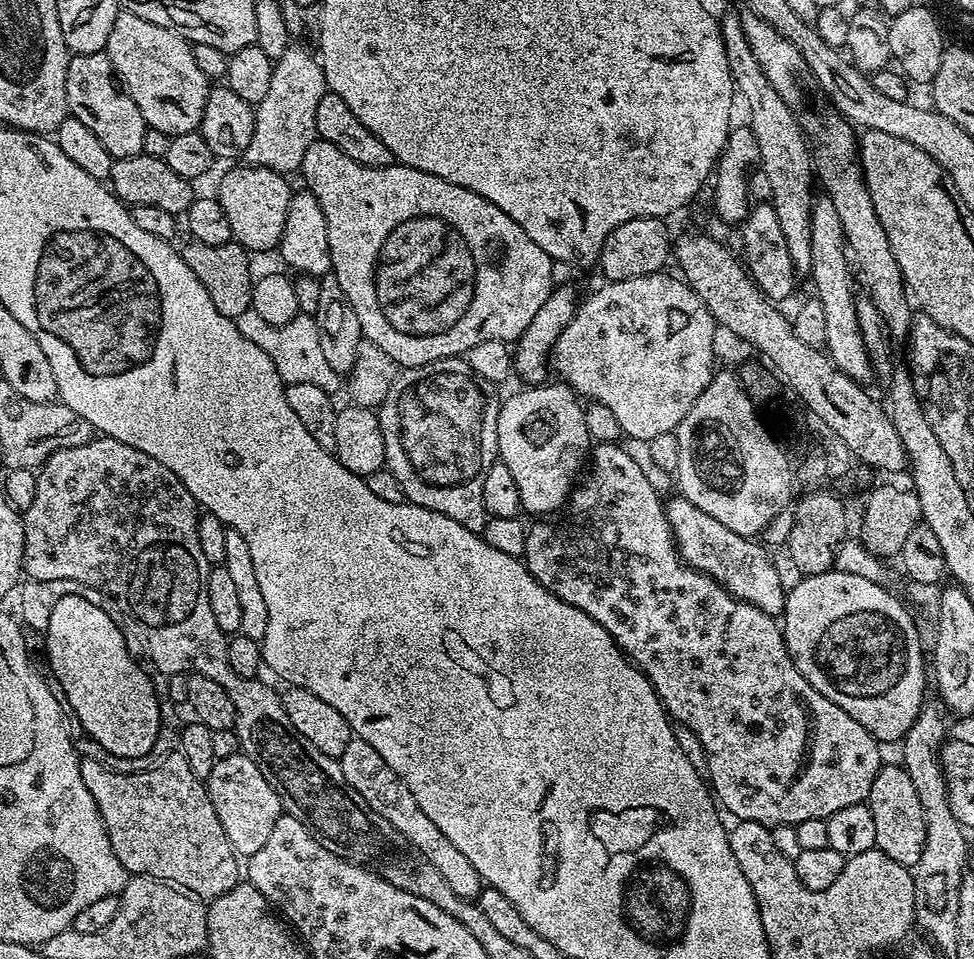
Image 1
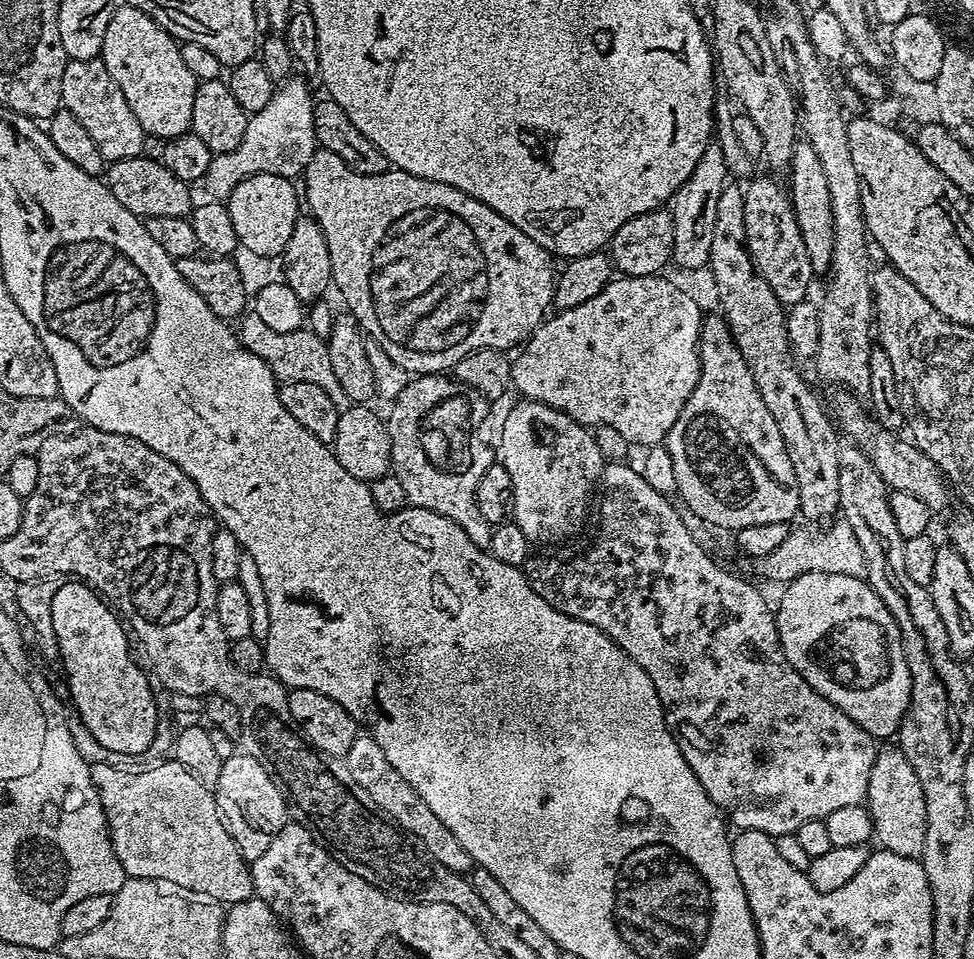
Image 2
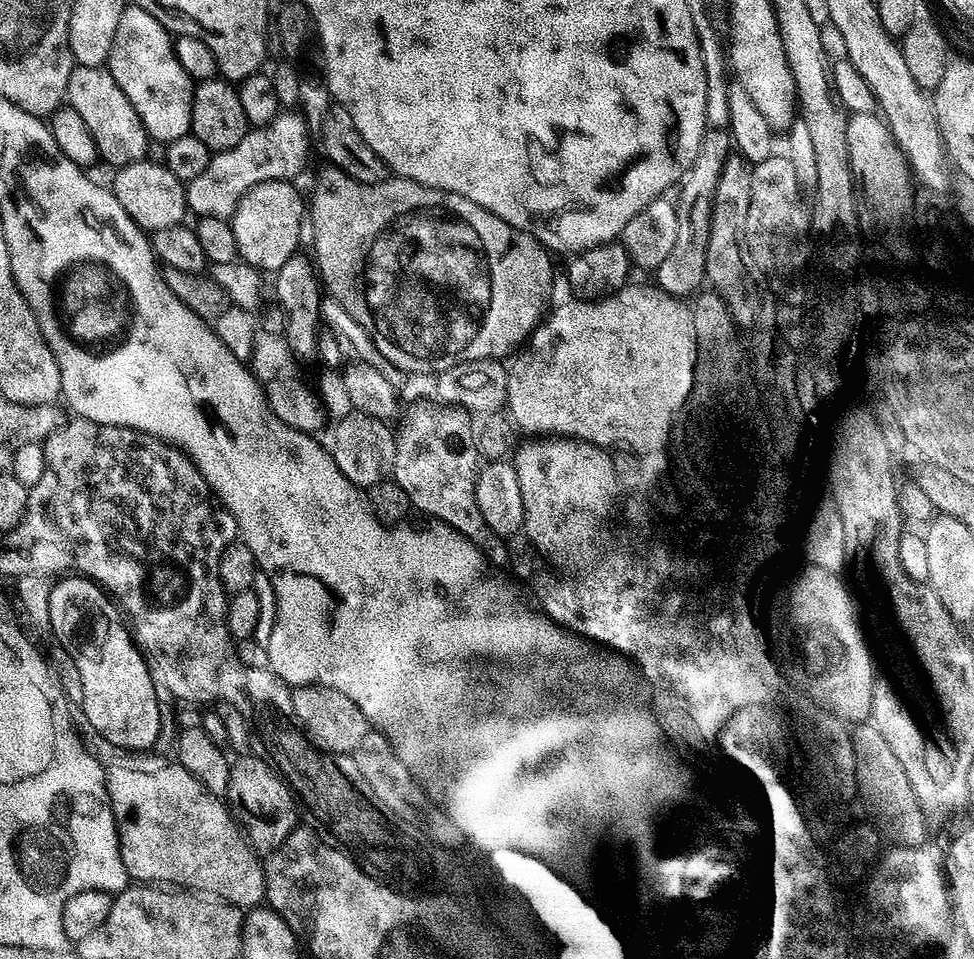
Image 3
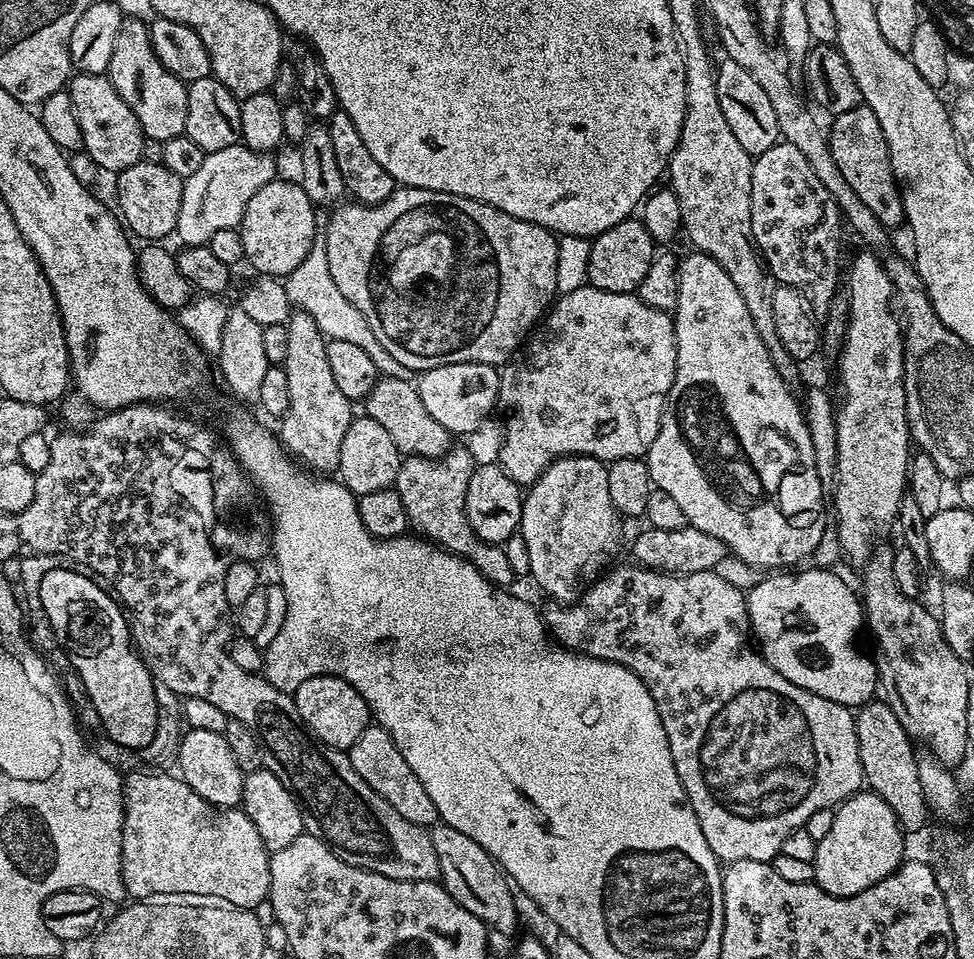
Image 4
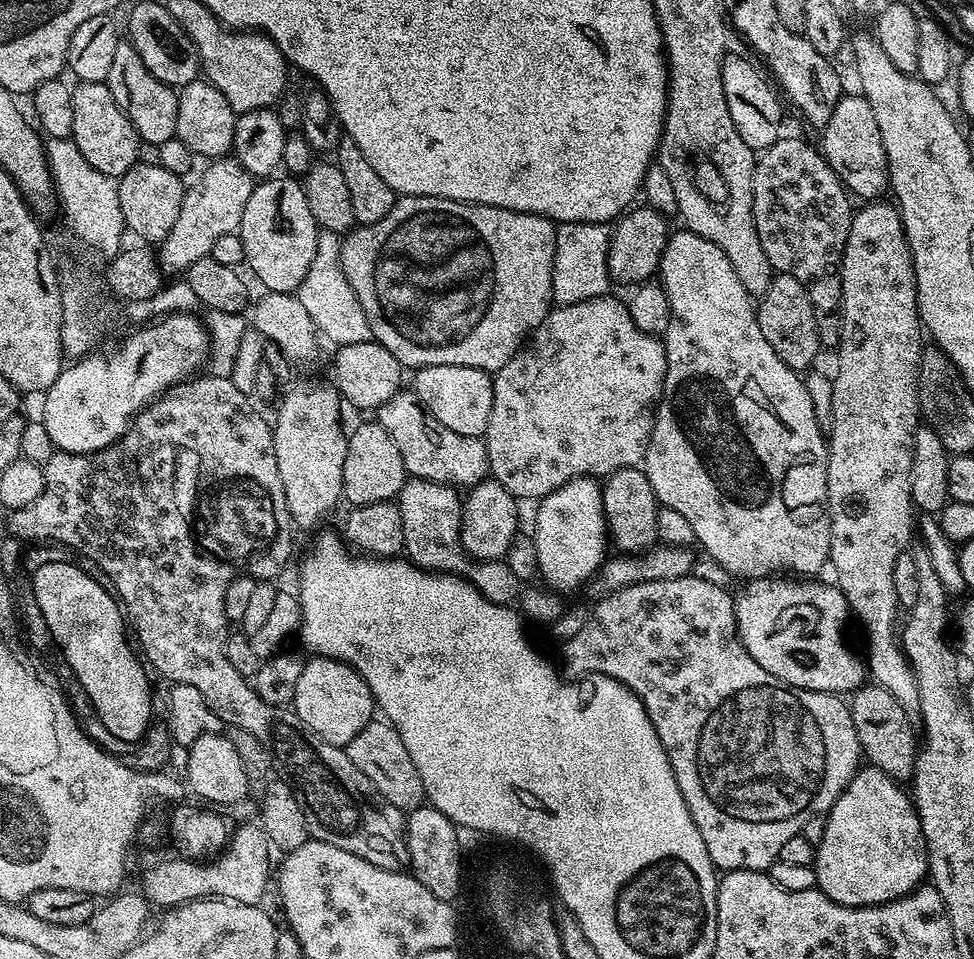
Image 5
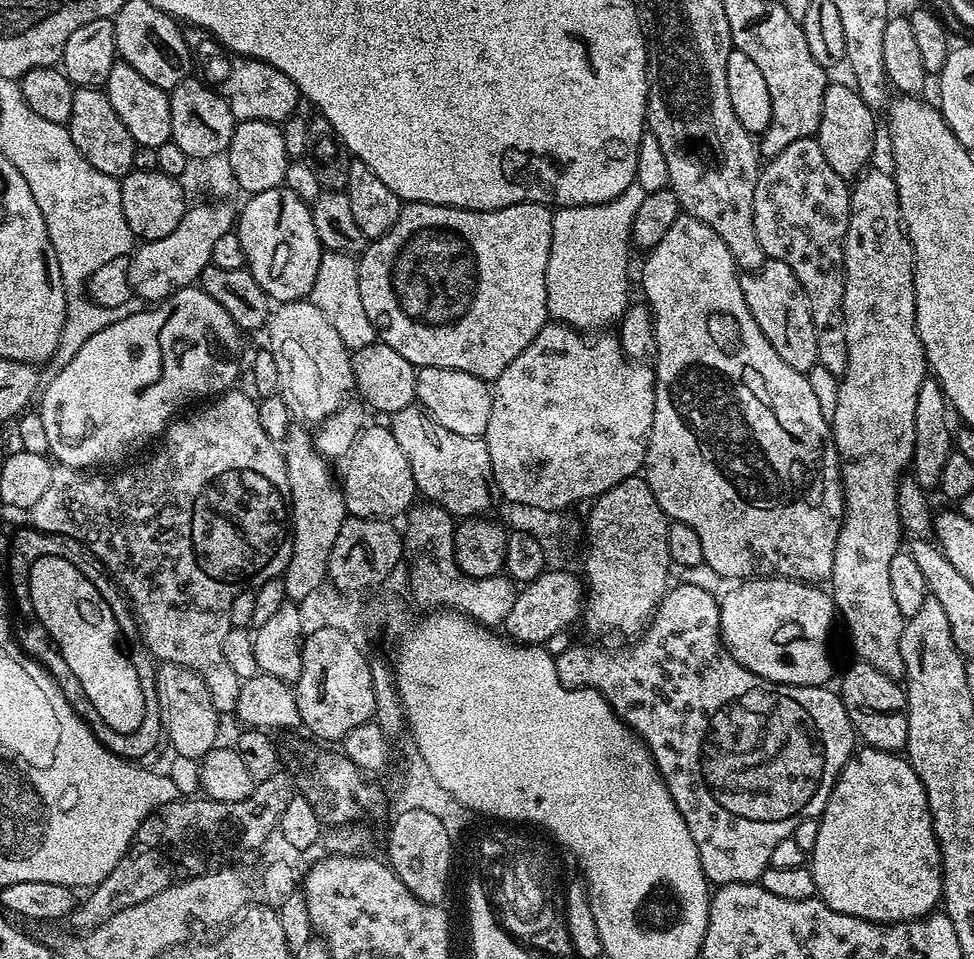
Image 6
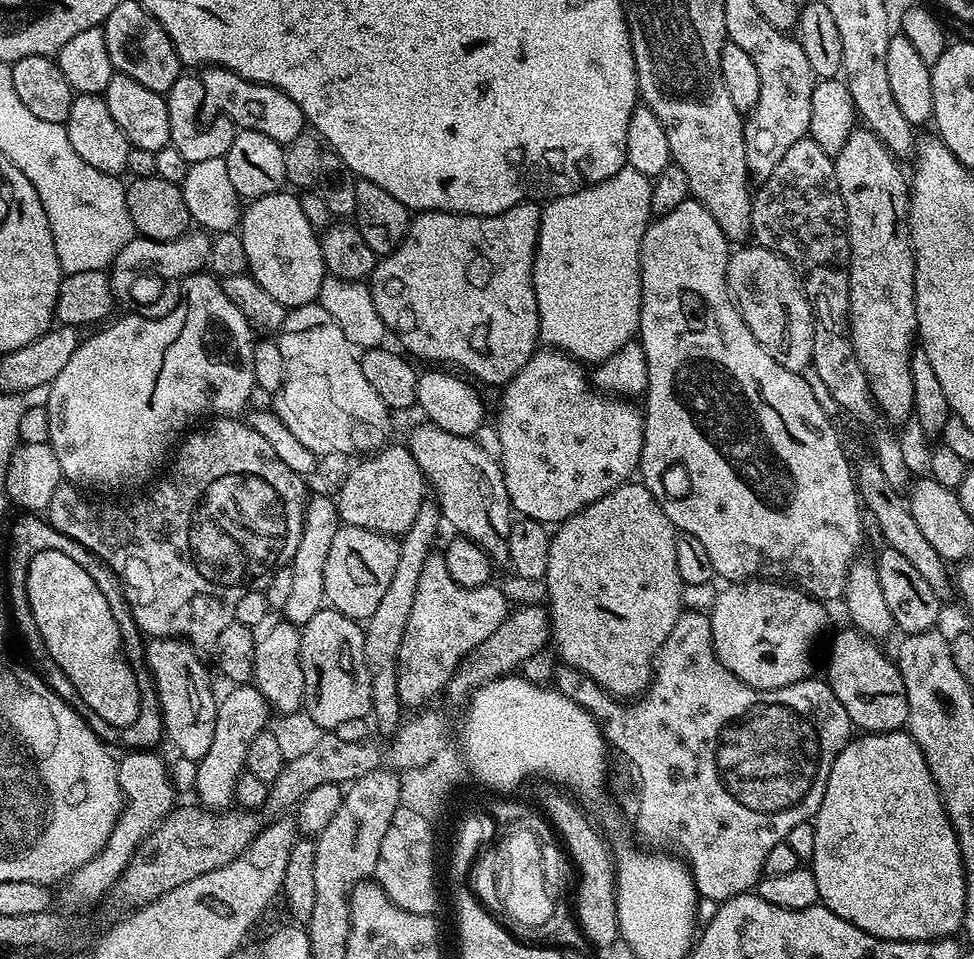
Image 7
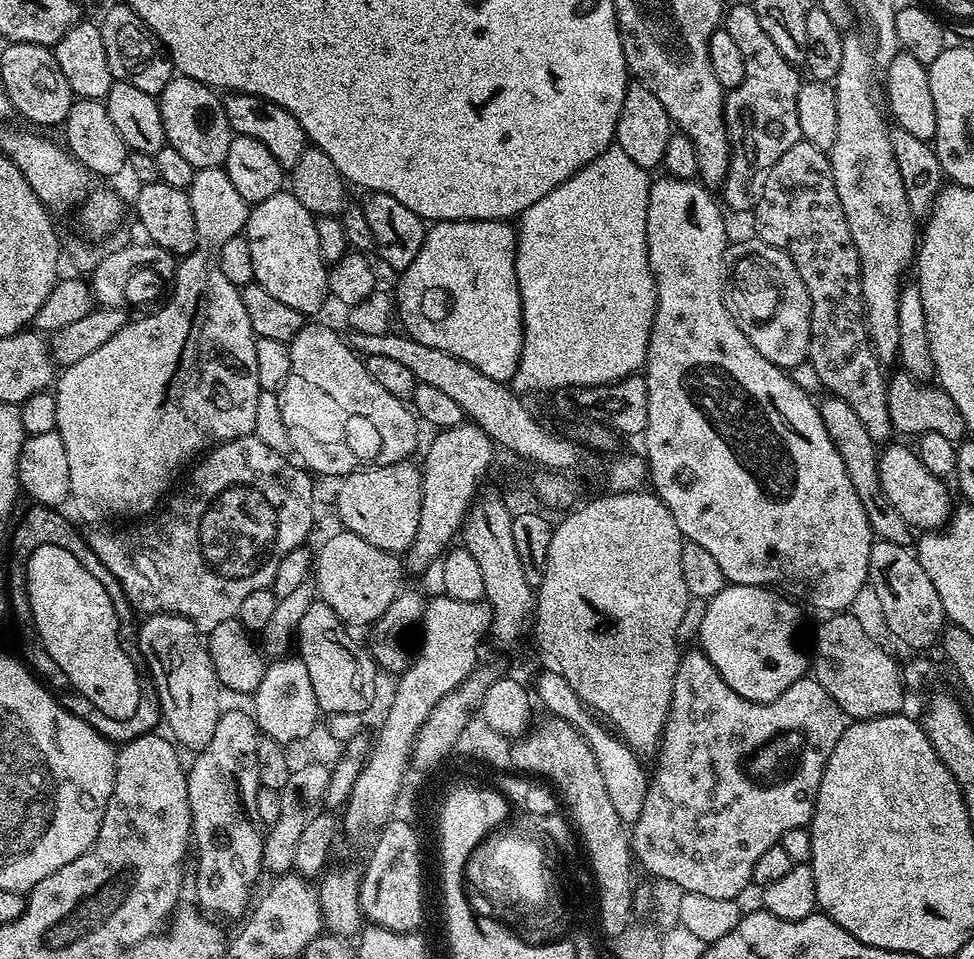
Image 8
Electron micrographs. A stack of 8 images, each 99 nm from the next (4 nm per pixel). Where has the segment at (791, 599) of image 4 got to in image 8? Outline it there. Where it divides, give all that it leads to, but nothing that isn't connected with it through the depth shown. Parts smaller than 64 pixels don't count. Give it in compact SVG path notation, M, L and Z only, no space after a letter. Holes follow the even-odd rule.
M728 584L718 593L707 601L708 609L706 616L702 621L700 633L698 637L698 648L706 654L706 658L710 658L710 662L718 670L718 674L722 674L722 678L726 682L726 686L730 686L730 690L734 690L734 694L742 694L742 698L746 698L751 704L765 704L774 698L778 698L783 692L794 682L805 679L806 673L810 668L810 660L807 655L804 656L796 649L796 627L800 624L800 612L787 600L784 596L779 596L779 591L770 588L759 588L758 586L746 586L745 584Z

